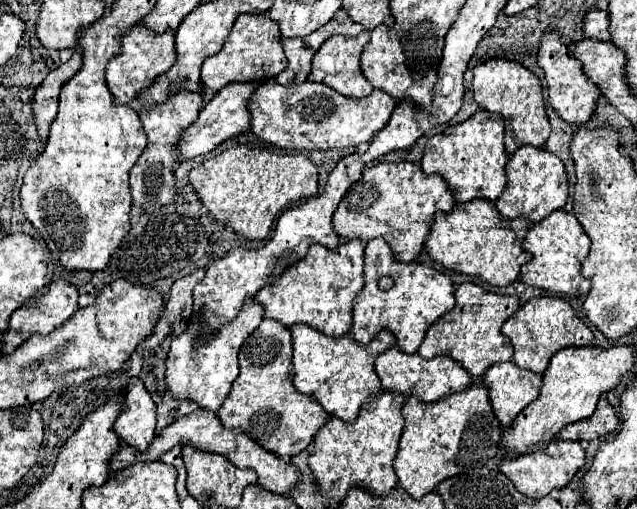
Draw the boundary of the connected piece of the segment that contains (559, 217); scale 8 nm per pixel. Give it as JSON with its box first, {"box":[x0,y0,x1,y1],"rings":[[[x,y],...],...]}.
{"box":[521,209,591,297],"rings":[[[563,209],[553,211],[549,217],[535,223],[523,241],[525,251],[529,251],[533,259],[521,267],[521,281],[549,293],[561,293],[573,297],[587,295],[591,283],[581,275],[581,261],[587,257],[589,245],[591,241],[573,213],[567,213]]]}

